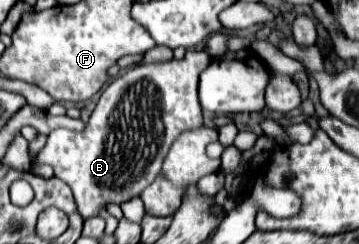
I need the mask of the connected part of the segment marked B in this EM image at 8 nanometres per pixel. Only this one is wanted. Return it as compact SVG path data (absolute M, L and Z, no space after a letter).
M200 49L186 51L184 59L180 61L172 59L166 63L132 67L106 85L96 109L90 115L90 121L82 131L54 129L48 135L46 147L36 157L36 165L46 163L54 167L54 175L68 183L68 187L74 193L78 213L84 221L98 217L108 203L122 205L138 197L160 175L162 161L176 137L188 129L198 129L204 125L202 109L198 103L198 75L210 65L210 61L212 57Z

